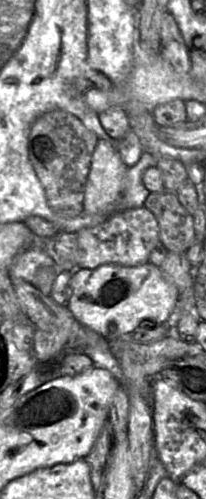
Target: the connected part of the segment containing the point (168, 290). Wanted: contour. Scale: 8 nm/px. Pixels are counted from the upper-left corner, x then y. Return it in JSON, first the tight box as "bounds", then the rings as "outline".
{"bounds":[66,262,178,339],"outline":[[[147,262],[145,264],[139,265],[139,266],[123,266],[119,264],[104,264],[101,266],[98,266],[93,269],[76,269],[73,272],[73,275],[71,276],[70,280],[70,290],[71,295],[66,303],[68,309],[71,311],[75,319],[85,326],[86,328],[89,328],[106,339],[109,339],[111,337],[116,337],[124,334],[130,334],[134,329],[137,329],[139,327],[144,327],[142,324],[149,320],[149,321],[156,321],[158,323],[160,322],[167,322],[167,320],[170,318],[172,313],[174,312],[177,301],[178,301],[178,290],[171,282],[169,282],[163,275],[162,270],[160,267],[153,265],[150,262]]]}

